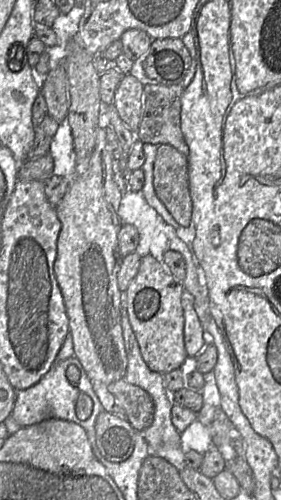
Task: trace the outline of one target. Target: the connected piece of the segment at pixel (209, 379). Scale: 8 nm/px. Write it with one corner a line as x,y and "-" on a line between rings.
213,371
203,376
204,386
200,389
203,407
197,419
180,433
181,450
183,453
194,450
203,455
216,446
228,468
228,463
238,455
231,440
240,433
221,408
221,395

